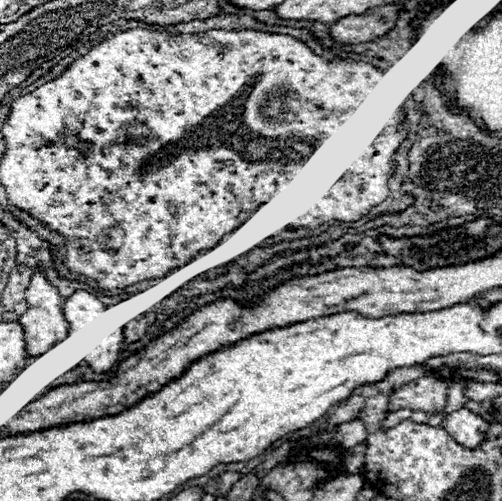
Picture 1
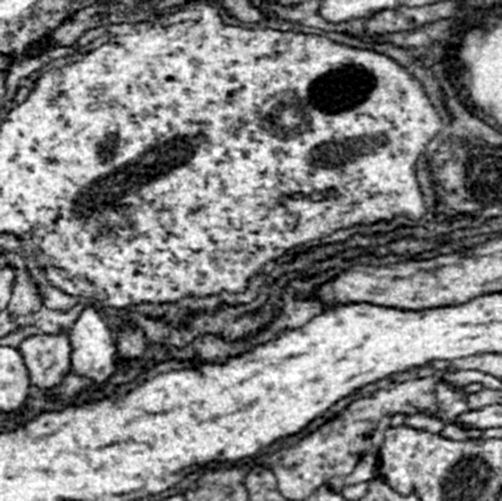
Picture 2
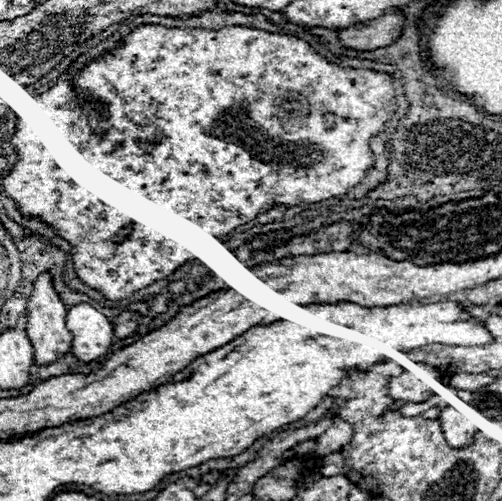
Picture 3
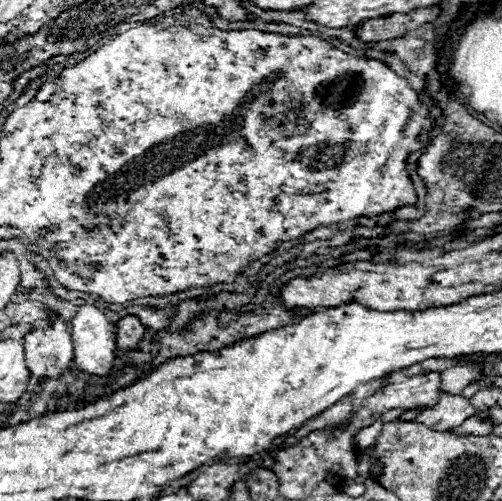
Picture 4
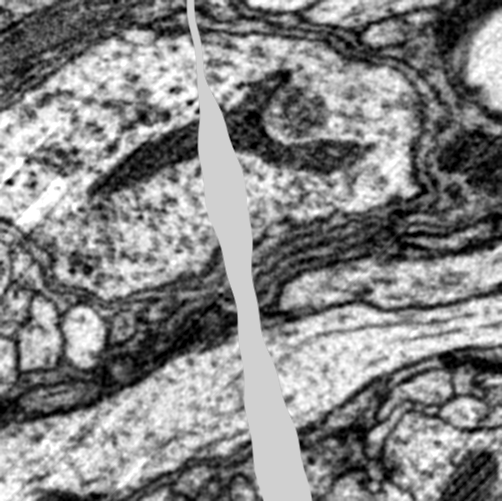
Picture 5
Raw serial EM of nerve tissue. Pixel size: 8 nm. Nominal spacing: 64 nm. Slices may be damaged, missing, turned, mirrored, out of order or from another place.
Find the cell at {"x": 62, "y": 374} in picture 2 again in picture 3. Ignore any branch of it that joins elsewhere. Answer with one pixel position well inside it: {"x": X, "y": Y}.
{"x": 47, "y": 331}

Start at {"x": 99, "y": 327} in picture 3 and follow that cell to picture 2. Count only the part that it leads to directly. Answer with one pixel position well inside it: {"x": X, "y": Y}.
{"x": 94, "y": 354}

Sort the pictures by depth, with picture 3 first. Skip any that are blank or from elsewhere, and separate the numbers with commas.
3, 1, 5, 4, 2

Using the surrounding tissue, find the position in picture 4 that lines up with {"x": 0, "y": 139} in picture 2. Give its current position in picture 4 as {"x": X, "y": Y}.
{"x": 0, "y": 139}

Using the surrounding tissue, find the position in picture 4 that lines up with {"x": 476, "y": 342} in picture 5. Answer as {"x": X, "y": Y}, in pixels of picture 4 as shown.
{"x": 466, "y": 343}

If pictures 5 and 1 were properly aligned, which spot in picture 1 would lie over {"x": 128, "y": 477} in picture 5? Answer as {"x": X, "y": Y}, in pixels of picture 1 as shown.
{"x": 155, "y": 482}

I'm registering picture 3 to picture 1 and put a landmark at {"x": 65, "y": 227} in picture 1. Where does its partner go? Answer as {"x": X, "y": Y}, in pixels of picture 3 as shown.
{"x": 65, "y": 242}

